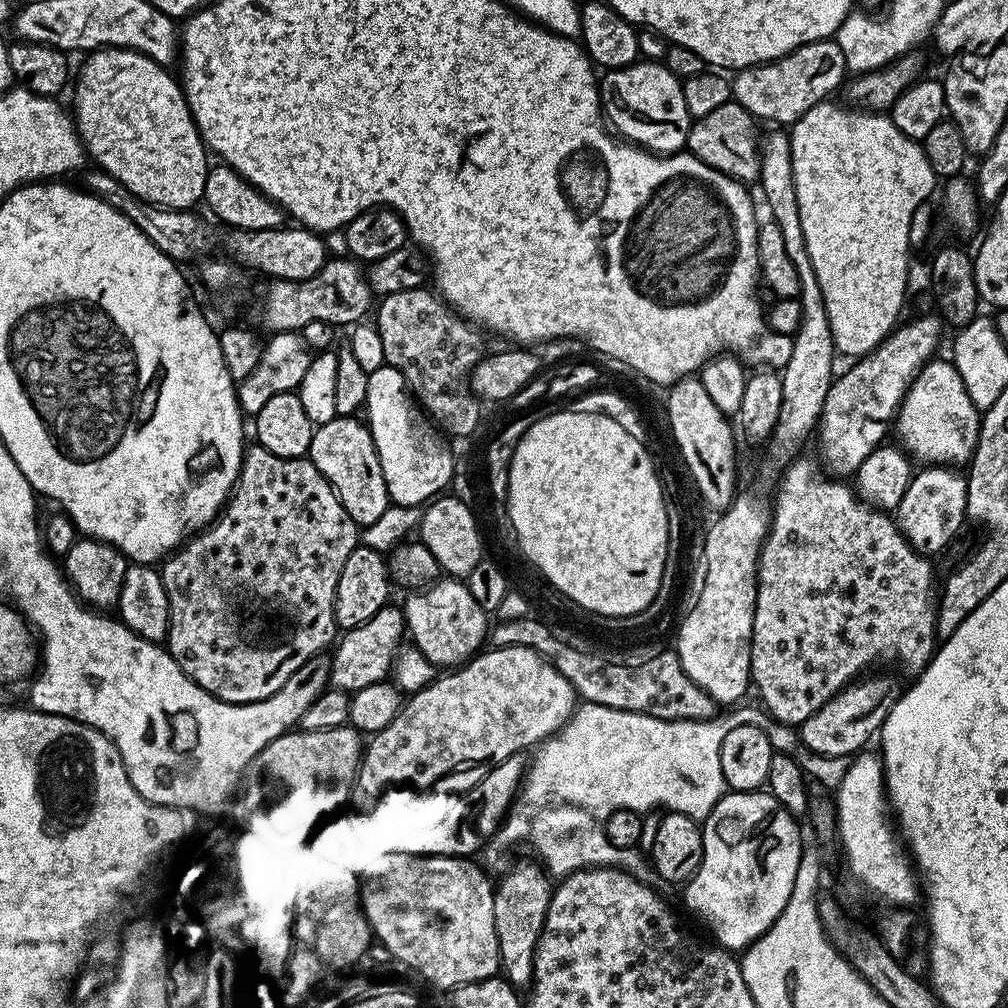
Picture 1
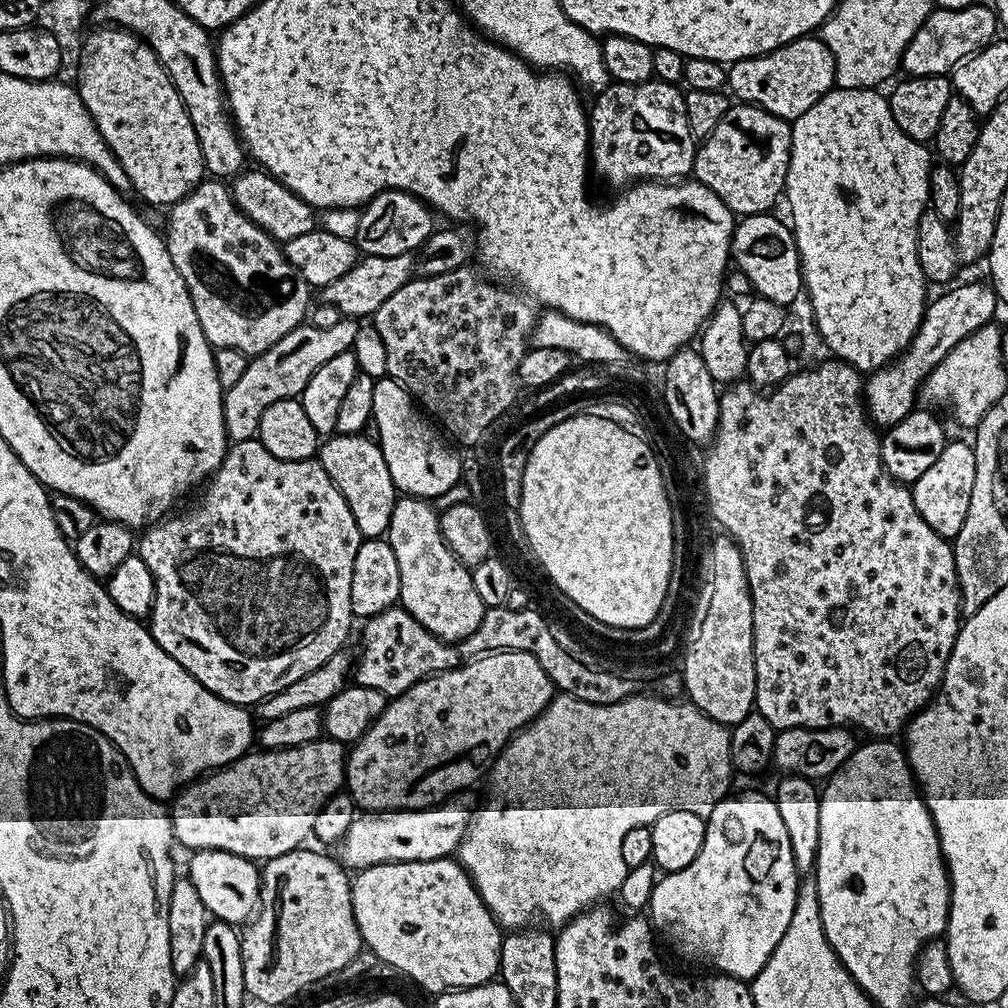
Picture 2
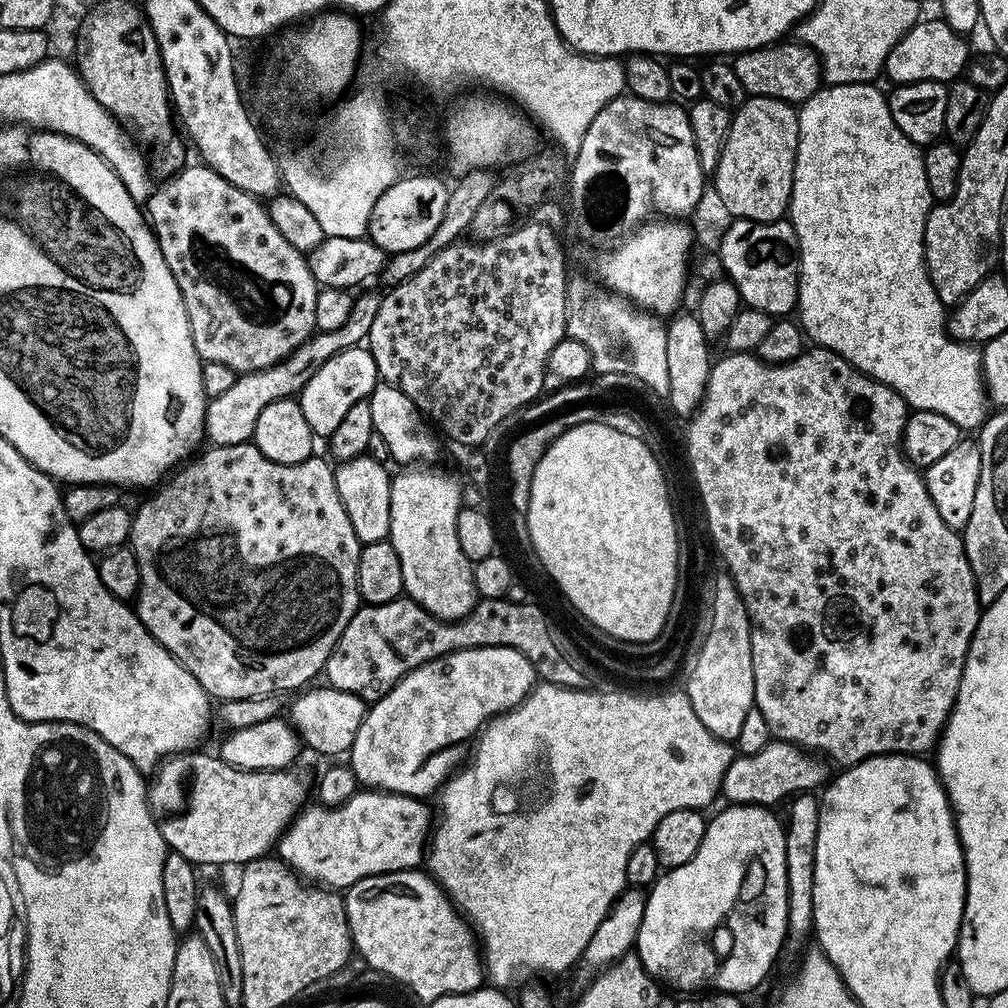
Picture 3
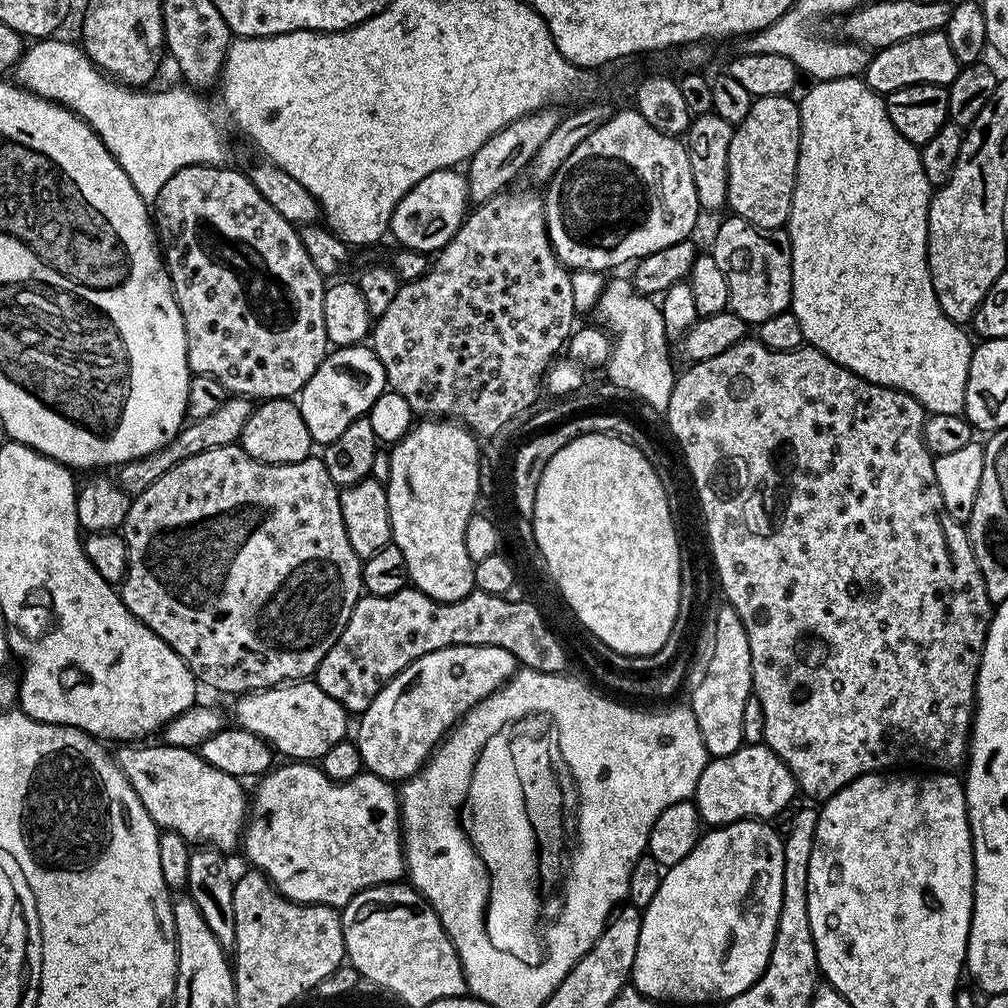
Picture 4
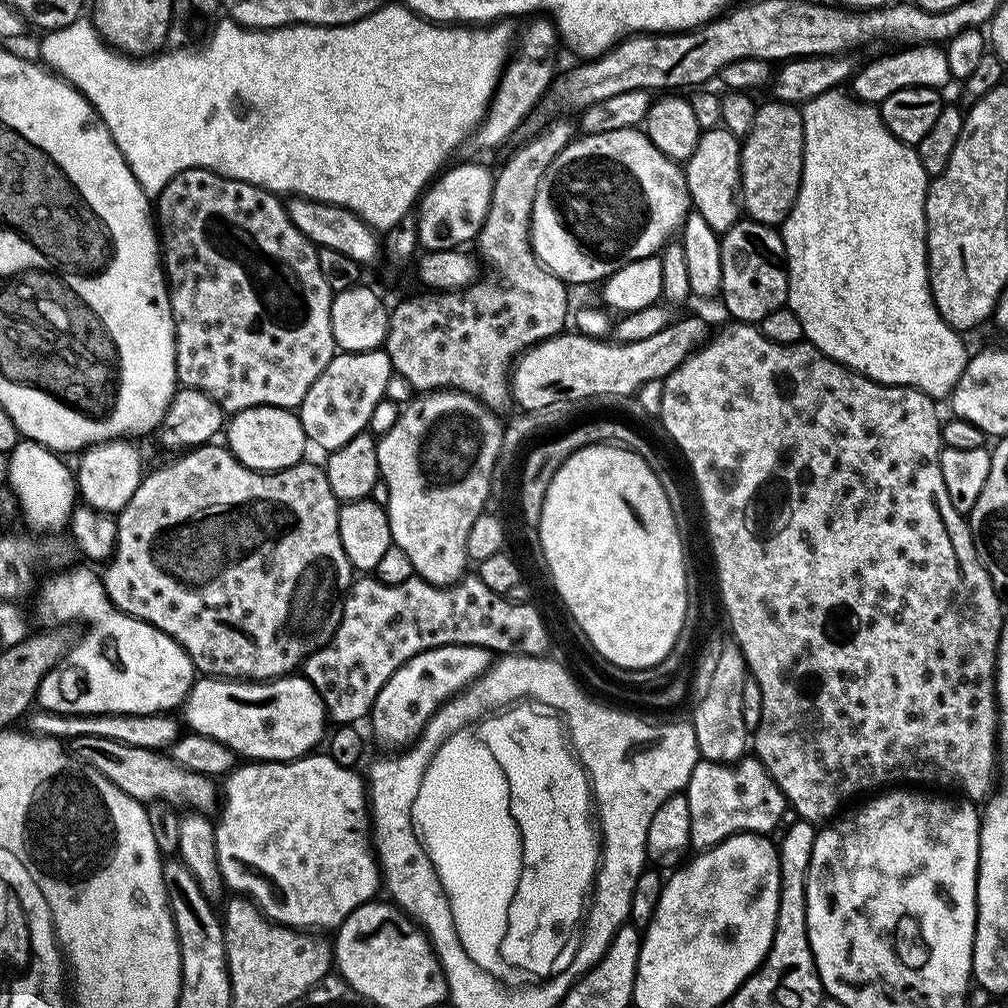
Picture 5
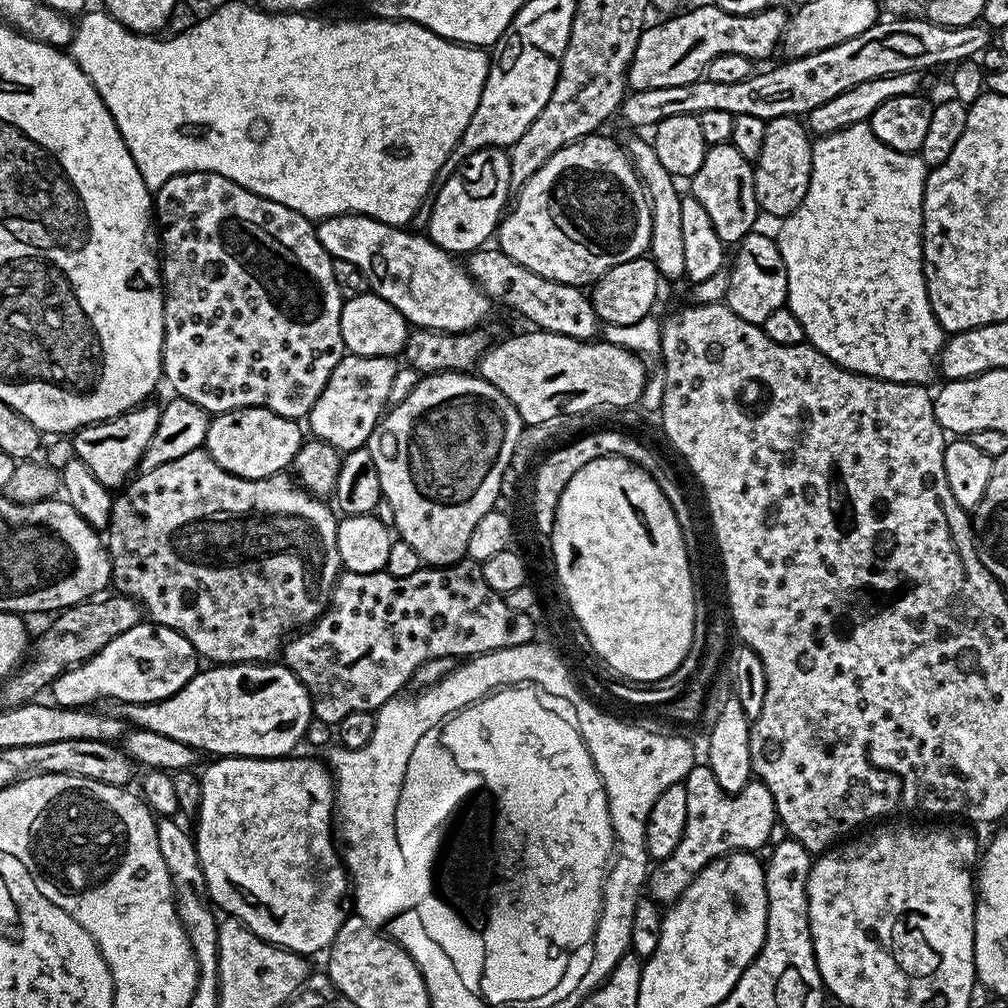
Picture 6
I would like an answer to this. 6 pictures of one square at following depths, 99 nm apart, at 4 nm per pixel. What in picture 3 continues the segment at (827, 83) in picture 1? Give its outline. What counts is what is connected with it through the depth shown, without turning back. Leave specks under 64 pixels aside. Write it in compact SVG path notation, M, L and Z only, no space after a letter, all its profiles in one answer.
M777 42L766 48L741 52L731 61L734 74L738 74L748 96L778 98L787 104L799 106L822 87L820 57L805 43L788 43Z

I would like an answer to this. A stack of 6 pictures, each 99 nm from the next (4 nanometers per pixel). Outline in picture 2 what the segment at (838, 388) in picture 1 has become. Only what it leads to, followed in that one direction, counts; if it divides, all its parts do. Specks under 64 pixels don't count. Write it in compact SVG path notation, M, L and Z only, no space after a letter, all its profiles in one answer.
M991 283L960 284L951 288L947 289L949 292L945 296L938 297L933 304L931 301L925 307L924 317L920 319L918 330L912 335L912 342L906 351L863 381L862 399L873 425L887 430L906 418L906 414L914 410L915 404L912 403L916 400L916 392L918 396L928 375L948 357L950 350L997 319L998 301Z

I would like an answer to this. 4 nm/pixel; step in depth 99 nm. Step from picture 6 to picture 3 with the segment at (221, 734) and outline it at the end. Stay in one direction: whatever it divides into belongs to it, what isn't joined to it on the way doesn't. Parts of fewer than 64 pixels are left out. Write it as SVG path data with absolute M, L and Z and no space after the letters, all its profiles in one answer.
M309 687L297 695L301 696L292 704L290 723L296 729L296 733L300 735L305 749L313 748L314 751L321 752L324 756L332 756L328 758L343 757L340 755L343 752L345 755L351 749L354 738L364 721L365 701L337 688L316 687Z

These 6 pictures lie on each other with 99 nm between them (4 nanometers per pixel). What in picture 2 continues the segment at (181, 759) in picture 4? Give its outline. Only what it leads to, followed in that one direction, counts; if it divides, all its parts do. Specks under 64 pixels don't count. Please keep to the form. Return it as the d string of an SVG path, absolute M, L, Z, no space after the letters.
M321 738L293 748L252 750L176 793L170 804L172 835L187 850L218 850L267 862L301 847L312 836L318 810L345 784L346 748L336 740Z

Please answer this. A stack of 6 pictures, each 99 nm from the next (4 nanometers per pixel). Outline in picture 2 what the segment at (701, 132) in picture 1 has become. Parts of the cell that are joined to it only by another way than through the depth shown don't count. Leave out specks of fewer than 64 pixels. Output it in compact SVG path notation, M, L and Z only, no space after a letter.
M733 103L727 110L722 122L714 126L714 130L705 140L699 141L696 157L692 163L691 175L702 186L714 190L722 198L722 202L737 217L757 216L760 212L771 213L776 199L781 199L784 183L790 162L790 142L792 141L792 125L787 120L778 118L757 104Z

